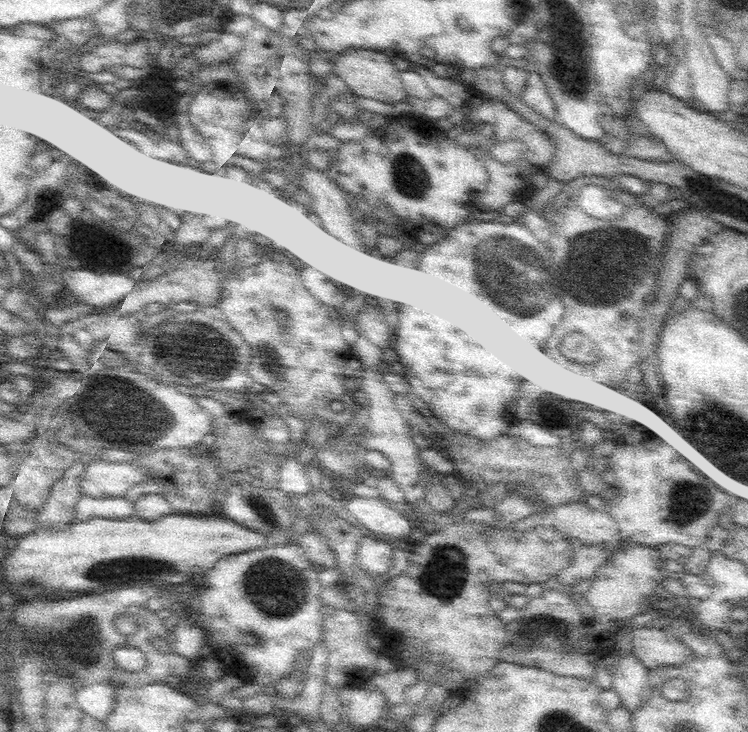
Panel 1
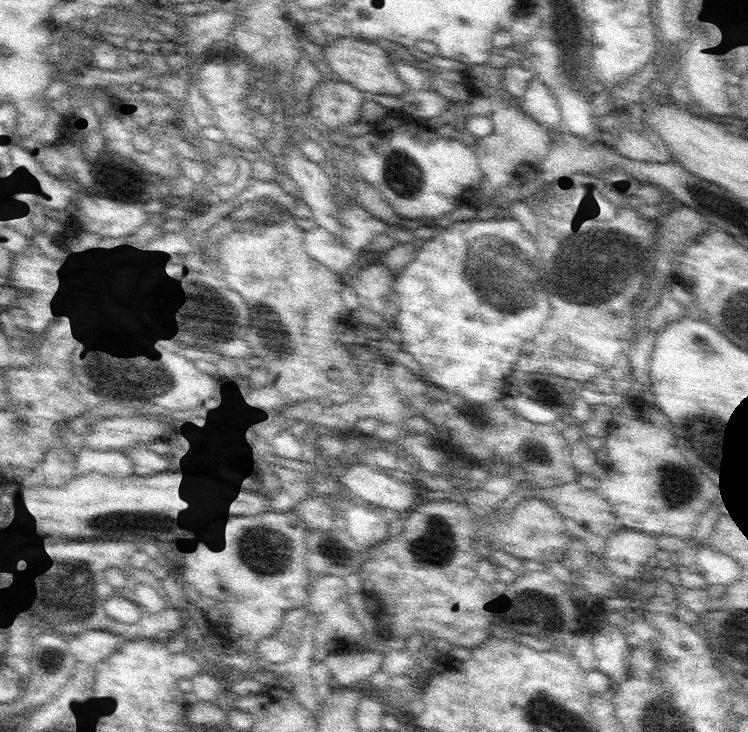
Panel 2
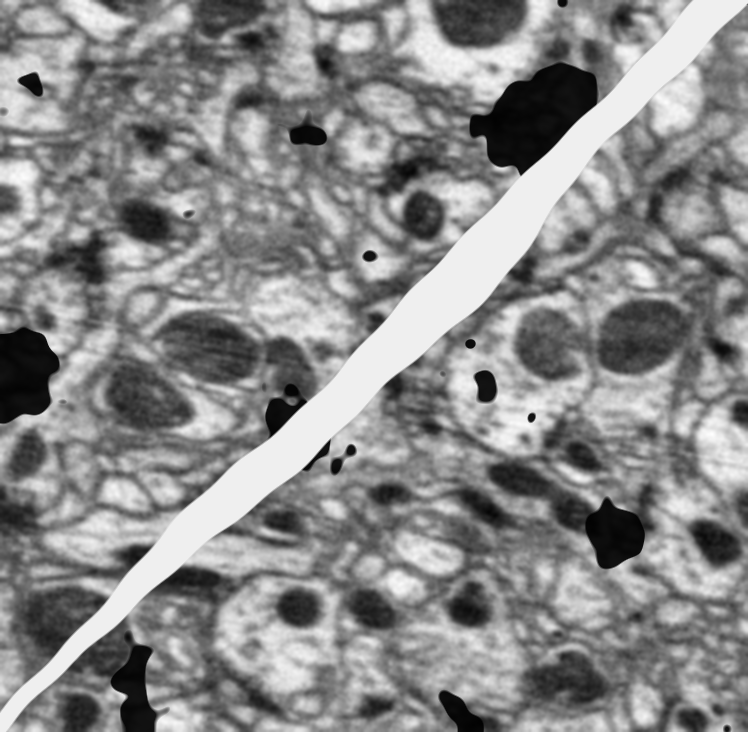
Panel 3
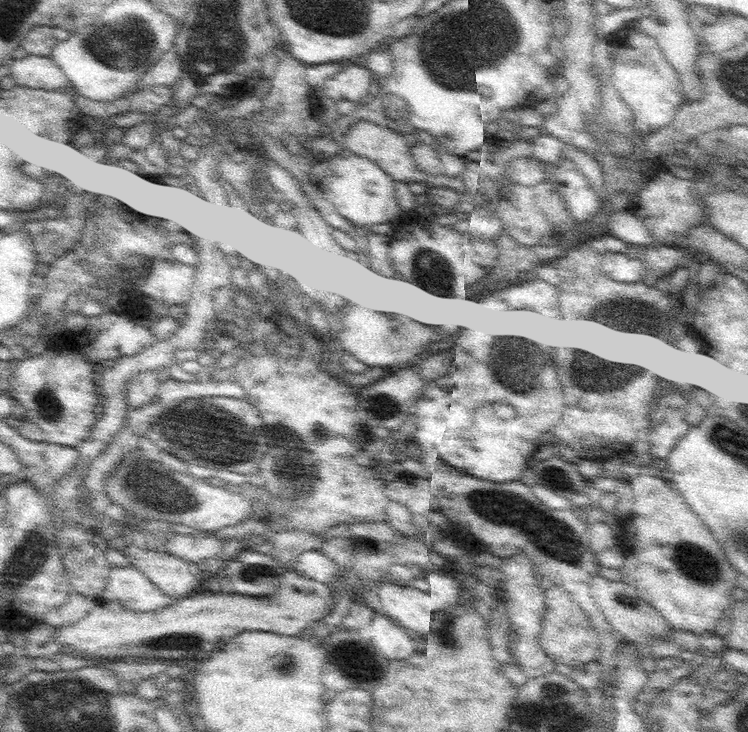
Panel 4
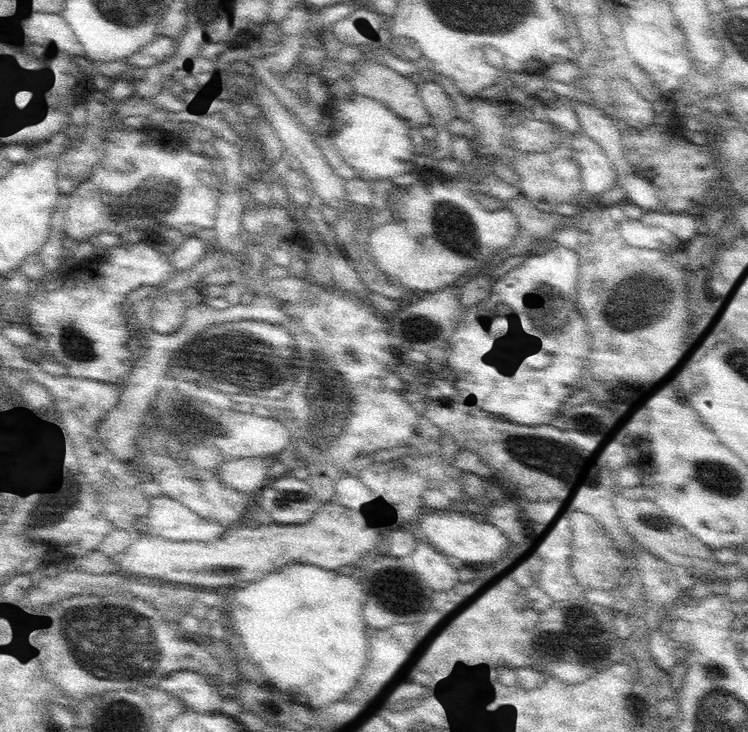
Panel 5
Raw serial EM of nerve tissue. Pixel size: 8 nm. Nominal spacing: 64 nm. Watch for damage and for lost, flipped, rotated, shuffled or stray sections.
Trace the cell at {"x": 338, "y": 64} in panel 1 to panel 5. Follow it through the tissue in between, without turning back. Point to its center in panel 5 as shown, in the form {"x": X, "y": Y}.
{"x": 374, "y": 81}

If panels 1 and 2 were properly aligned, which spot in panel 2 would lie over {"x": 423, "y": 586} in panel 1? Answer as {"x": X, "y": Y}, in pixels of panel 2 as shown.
{"x": 413, "y": 552}

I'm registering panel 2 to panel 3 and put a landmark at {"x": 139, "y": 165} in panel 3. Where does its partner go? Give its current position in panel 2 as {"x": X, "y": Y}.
{"x": 109, "y": 124}

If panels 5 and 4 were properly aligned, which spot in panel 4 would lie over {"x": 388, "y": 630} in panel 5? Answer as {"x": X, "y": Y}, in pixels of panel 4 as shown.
{"x": 342, "y": 696}

